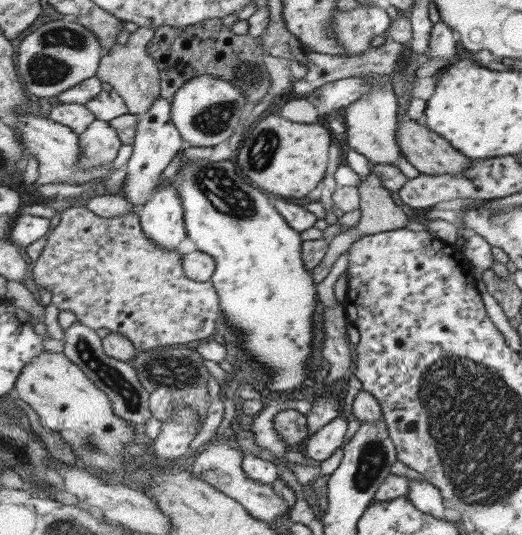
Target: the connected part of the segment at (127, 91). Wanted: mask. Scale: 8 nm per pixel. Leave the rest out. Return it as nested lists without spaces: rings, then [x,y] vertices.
[[[139,27],[125,44],[117,44],[102,57],[98,76],[101,82],[109,84],[125,99],[130,114],[147,114],[153,109],[153,103],[162,96],[162,79],[156,59],[149,55],[147,46],[154,38],[157,28]]]

